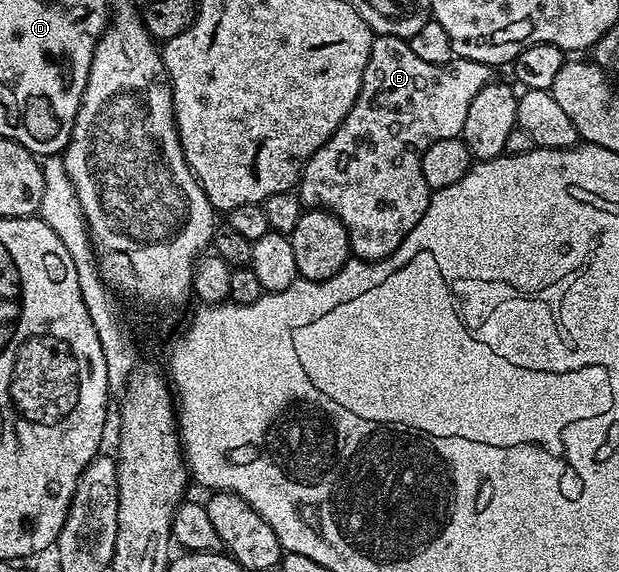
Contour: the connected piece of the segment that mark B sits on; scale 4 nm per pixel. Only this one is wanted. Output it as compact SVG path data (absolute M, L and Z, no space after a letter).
M374 35L371 54L367 58L367 66L363 70L363 82L359 86L359 94L355 98L347 118L343 118L343 122L335 130L335 134L331 134L329 141L307 161L305 169L301 171L299 195L302 205L306 209L324 208L327 212L334 212L341 219L343 226L347 230L349 247L356 259L368 262L387 258L403 242L403 238L407 238L407 234L411 234L411 230L415 230L419 218L423 218L423 214L429 205L431 190L423 178L423 166L421 165L423 154L431 145L443 138L460 137L463 130L463 122L467 122L467 106L471 106L471 98L475 98L475 94L479 94L479 90L483 85L490 83L494 79L493 72L494 69L490 65L483 62L475 62L474 60L454 58L446 64L423 62L412 52L409 41L400 40L398 36Z

